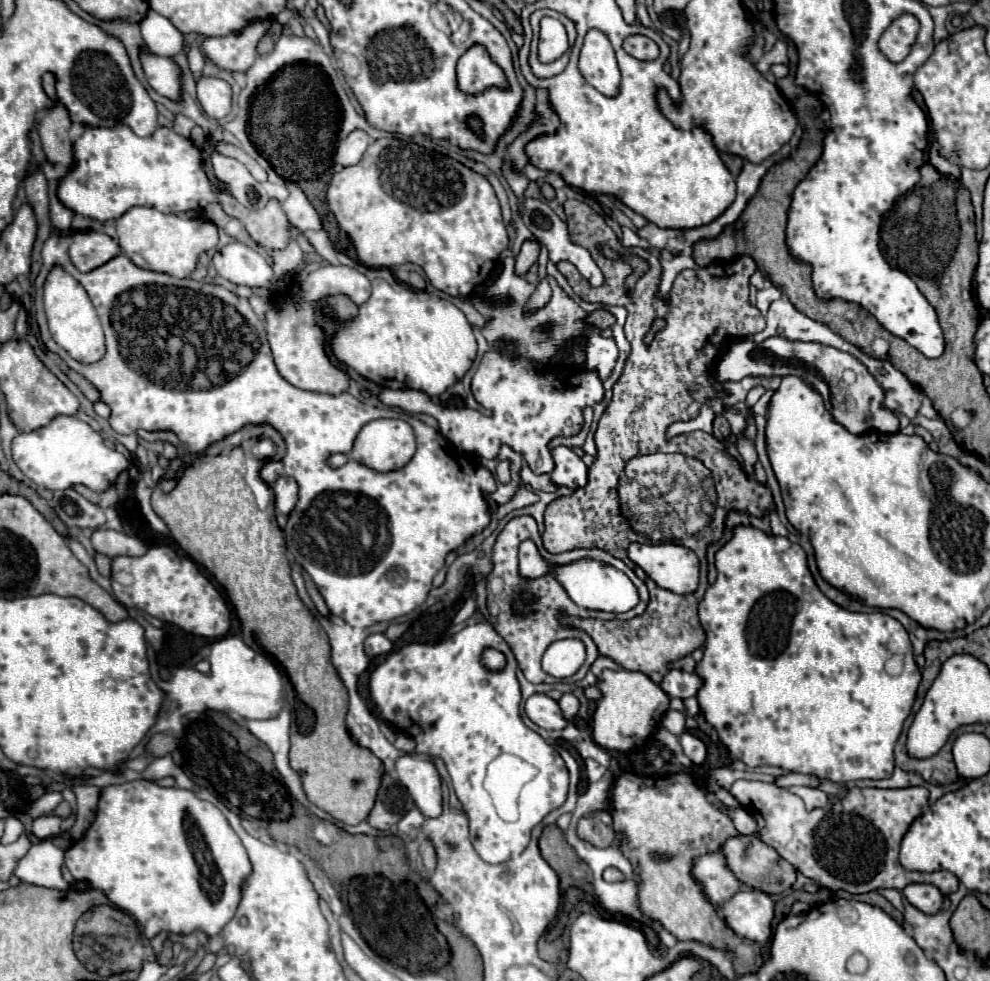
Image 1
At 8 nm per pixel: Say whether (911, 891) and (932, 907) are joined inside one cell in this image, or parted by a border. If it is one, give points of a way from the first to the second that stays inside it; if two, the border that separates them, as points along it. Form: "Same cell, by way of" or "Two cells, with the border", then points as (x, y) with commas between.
Same cell, by way of (921, 901)

